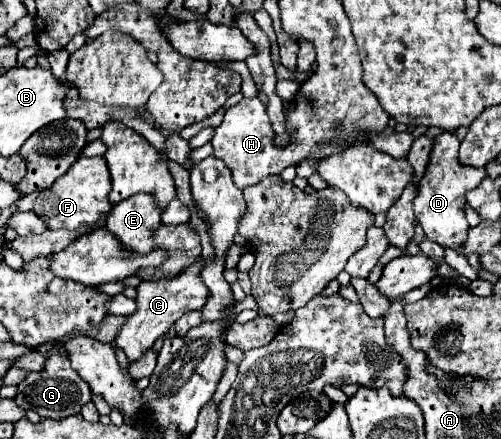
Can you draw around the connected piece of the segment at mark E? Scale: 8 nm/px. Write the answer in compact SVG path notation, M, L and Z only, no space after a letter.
M137 194L121 200L107 216L105 228L131 254L149 254L155 250L153 232L161 224L161 212L153 204L153 196Z

